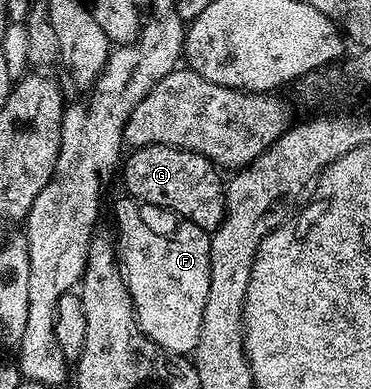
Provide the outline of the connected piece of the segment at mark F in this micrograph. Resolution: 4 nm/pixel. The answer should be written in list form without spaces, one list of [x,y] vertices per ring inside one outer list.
[[[122,198],[115,203],[115,231],[119,234],[117,262],[135,306],[135,319],[139,322],[139,330],[161,349],[171,351],[174,355],[190,356],[197,345],[197,337],[201,337],[201,317],[205,317],[205,297],[209,297],[210,234],[197,225],[179,221],[168,235],[162,235],[143,220],[136,200]]]

